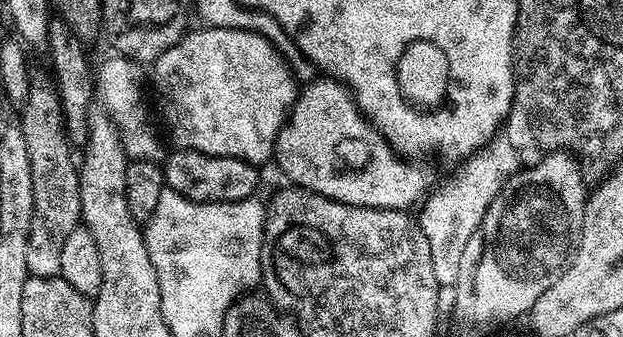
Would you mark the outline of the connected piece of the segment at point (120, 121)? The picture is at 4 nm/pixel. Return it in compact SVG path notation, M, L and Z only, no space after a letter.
M111 57L101 64L100 72L98 68L94 78L95 85L98 87L99 105L116 126L122 148L131 161L159 163L165 157L166 150L160 147L160 138L152 127L151 116L148 115L148 102L144 99L145 67L141 63L133 62L131 58Z

